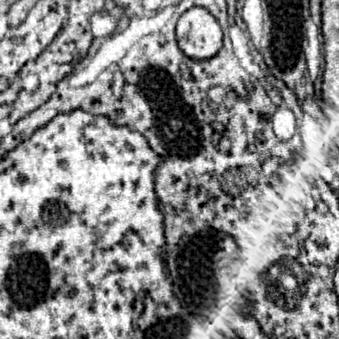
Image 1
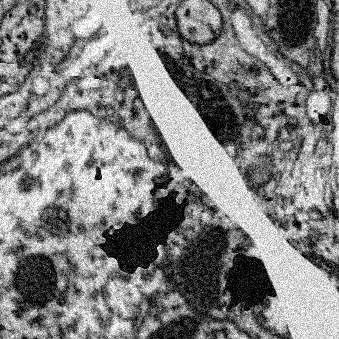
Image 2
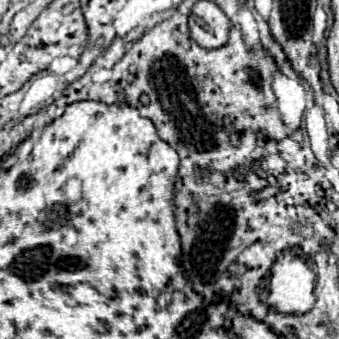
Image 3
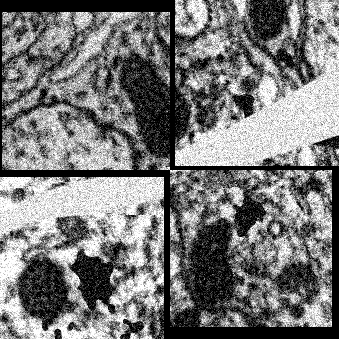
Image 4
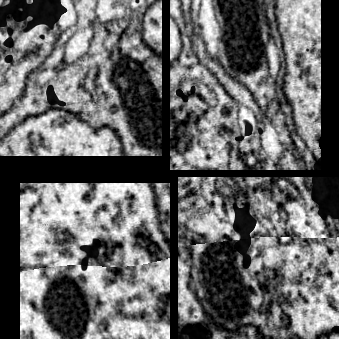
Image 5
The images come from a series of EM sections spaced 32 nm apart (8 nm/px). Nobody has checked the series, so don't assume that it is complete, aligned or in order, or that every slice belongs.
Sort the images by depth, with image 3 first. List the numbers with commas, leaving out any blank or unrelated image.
3, 2, 1, 4, 5

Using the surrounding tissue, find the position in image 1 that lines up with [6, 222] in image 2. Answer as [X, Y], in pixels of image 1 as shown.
[5, 215]

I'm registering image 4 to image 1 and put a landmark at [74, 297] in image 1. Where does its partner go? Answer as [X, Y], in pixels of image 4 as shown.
[95, 318]

